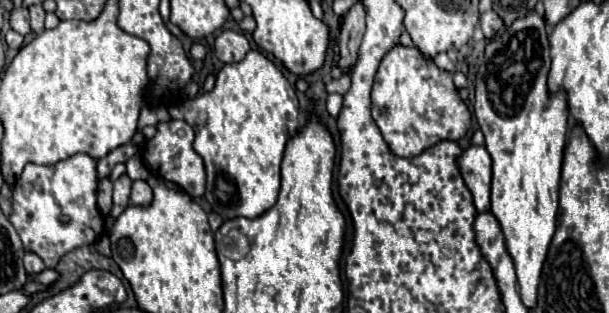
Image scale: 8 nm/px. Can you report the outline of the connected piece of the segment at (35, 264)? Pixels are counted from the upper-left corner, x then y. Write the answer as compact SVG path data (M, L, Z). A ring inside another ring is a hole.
M25 254L25 258L23 258L23 262L25 262L25 270L27 270L27 274L29 276L33 276L33 274L41 274L43 270L45 270L45 264L43 264L43 260L37 256L37 254Z

